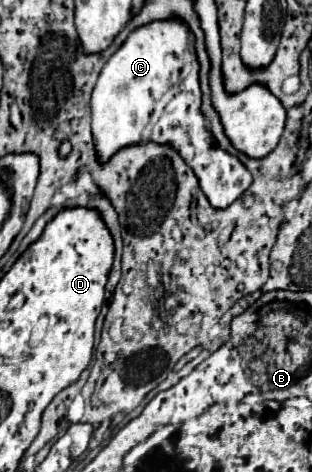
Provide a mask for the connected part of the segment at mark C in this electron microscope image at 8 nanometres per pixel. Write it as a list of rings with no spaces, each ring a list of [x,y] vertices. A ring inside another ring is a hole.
[[[178,19],[152,21],[130,33],[124,45],[104,65],[92,91],[90,107],[92,139],[100,163],[106,163],[122,147],[152,141],[170,145],[182,155],[214,209],[230,207],[252,185],[250,171],[234,155],[218,149],[200,113],[194,37]]]

